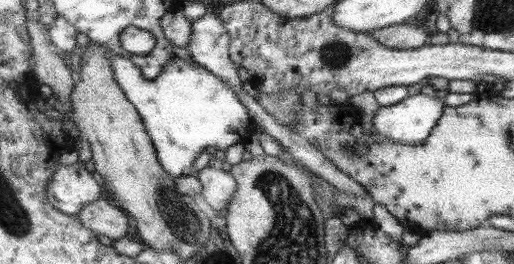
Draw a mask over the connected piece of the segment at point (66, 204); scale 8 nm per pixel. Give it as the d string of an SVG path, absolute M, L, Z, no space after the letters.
M81 160L72 165L59 164L46 190L50 205L67 216L78 216L88 204L104 195L103 186L96 183Z

